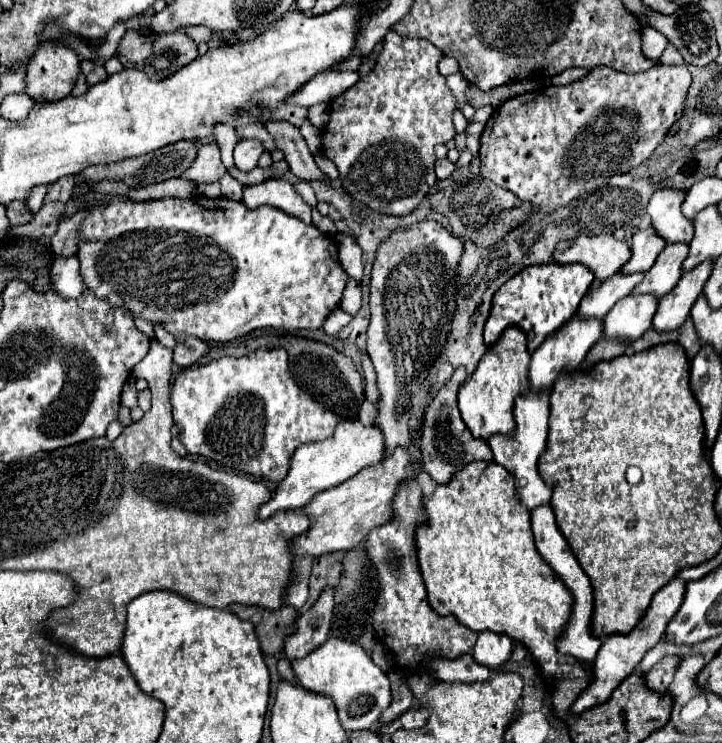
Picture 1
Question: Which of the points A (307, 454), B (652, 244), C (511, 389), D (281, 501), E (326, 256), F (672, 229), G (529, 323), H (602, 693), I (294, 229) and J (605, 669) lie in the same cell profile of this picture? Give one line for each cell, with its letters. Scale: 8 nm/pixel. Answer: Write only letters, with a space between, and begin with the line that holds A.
A D
B
C
E I
F
G
H J

